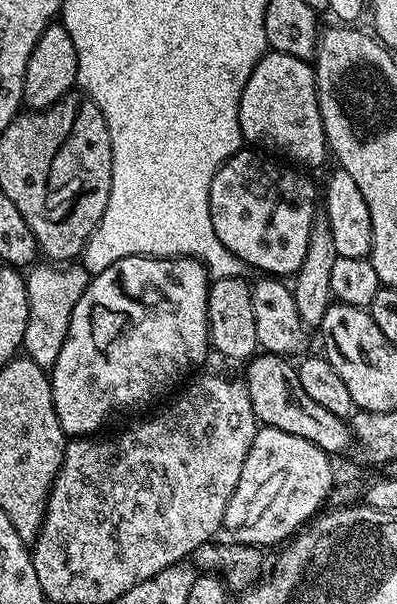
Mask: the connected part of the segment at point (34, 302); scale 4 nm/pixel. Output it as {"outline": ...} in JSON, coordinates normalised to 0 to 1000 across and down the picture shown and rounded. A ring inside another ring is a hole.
{"outline":[[[179,439],[83,440],[68,454],[65,483],[71,485],[71,543],[63,546],[58,576],[63,586],[111,609],[128,609],[151,578],[166,563],[171,538],[179,536],[181,513],[191,500],[209,490],[212,478],[229,465],[229,457],[204,440]],[[76,454],[76,455],[73,455]]]}

